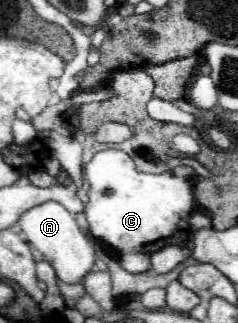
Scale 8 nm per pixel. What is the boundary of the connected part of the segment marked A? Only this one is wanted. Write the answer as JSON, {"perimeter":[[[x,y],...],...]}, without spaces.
{"perimeter":[[[44,202],[44,204],[34,206],[34,208],[26,210],[26,214],[22,214],[22,218],[18,218],[18,226],[20,226],[22,238],[30,246],[34,246],[44,256],[46,262],[50,262],[50,266],[56,270],[56,276],[62,282],[68,282],[68,284],[82,282],[82,278],[92,270],[94,246],[80,232],[74,214],[70,214],[62,204]]]}

